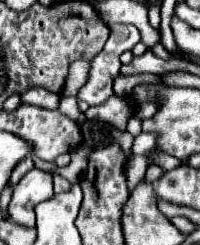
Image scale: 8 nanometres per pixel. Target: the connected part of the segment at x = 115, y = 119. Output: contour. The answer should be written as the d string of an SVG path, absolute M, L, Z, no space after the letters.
M113 94L111 100L107 100L105 104L101 104L101 106L91 106L91 108L85 112L85 118L87 118L87 120L101 122L101 124L109 124L109 126L115 128L115 130L125 132L127 122L129 122L129 118L133 116L133 112L135 112L135 108L133 108L131 100L121 100L121 98L117 98L117 96Z

